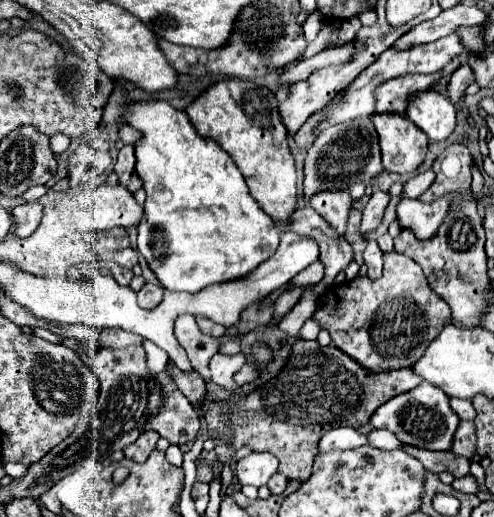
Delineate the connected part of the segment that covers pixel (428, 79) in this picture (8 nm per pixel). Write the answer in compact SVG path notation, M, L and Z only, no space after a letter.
M439 72L435 74L403 74L381 82L375 88L375 112L405 112L405 96L417 88L433 88Z

